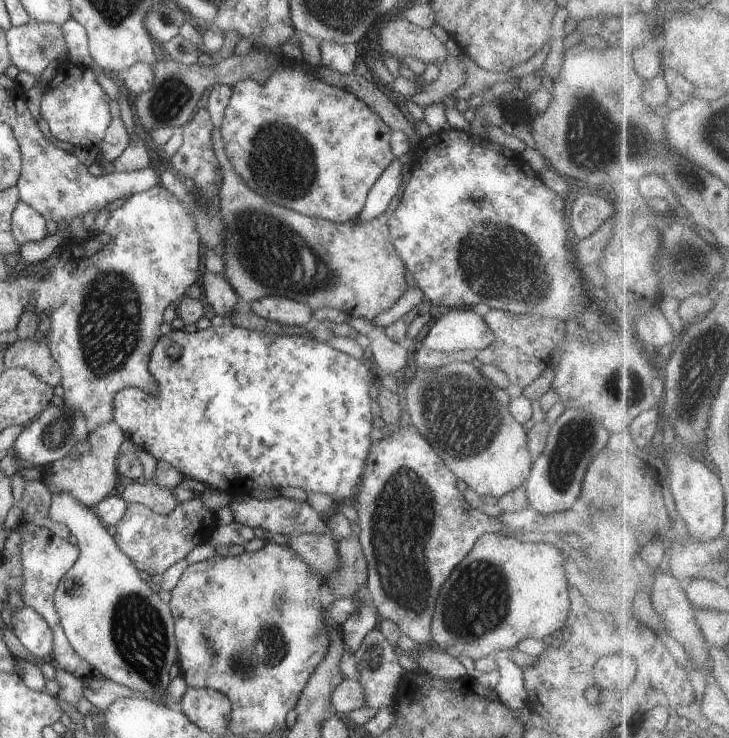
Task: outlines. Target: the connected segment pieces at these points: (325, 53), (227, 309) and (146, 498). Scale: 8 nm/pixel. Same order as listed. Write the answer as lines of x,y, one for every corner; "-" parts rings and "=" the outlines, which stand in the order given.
320,41
321,64
333,71
344,74
352,73
356,68
356,58
358,58
358,48
356,46
356,43
340,44
=
208,270
202,273
202,288
204,288
202,300
214,308
216,315
220,314
227,321
235,310
234,304
238,302
239,296
223,274
214,274
=
122,482
118,493
127,504
140,503
158,514
170,514
180,504
172,489
155,482

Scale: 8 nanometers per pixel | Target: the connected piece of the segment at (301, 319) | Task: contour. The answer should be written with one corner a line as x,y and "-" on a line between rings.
278,295
251,302
251,310
259,317
280,325
309,327
314,321
313,310
307,304

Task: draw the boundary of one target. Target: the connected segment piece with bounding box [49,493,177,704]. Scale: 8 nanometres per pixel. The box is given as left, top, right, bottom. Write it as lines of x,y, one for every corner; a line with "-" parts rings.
68,493
51,496
49,515
52,522
62,523
76,536
79,559
57,584
54,602
59,619
69,643
80,658
86,659
92,670
98,671
104,679
132,689
139,698
150,699
163,704
161,694
170,684
170,666
177,662
175,626
170,605
160,599
158,593
140,577
140,571
120,550
105,524
93,508
87,507

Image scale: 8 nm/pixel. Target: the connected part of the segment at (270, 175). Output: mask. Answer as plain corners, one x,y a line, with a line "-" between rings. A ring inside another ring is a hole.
284,64
284,66
271,69
271,74
266,82
260,84
254,79
244,79
237,82
233,87
232,96
230,97
228,106
225,108
222,126
220,128
221,135
225,144
226,152
232,161
234,170
240,174
241,178
248,186
263,196
268,198
270,202
276,202
280,206
292,208
296,212
302,212
309,217
321,218
333,223
345,223
346,221
354,221
355,218
362,212
365,203
367,202
367,194
370,188
378,180
378,177
384,172
384,169
394,159
392,149
389,145
391,131
384,121
365,103
362,102
355,94
350,94
348,91
338,87
330,86
328,83
322,82
314,77
311,72
300,68
300,64
-
292,142
298,148
304,150
292,150

